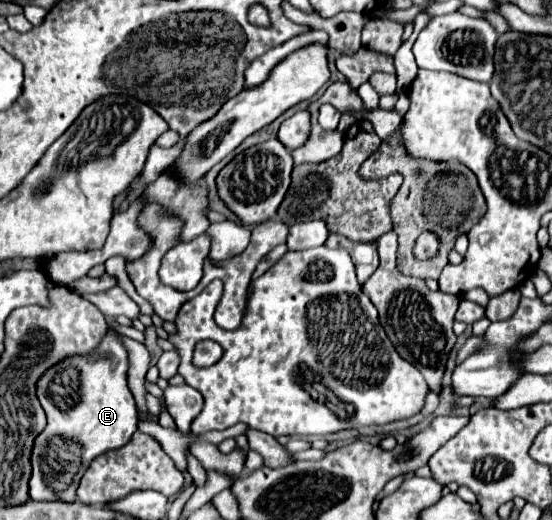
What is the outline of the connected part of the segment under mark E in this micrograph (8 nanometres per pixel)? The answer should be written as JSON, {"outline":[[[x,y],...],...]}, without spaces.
{"outline":[[[109,328],[107,336],[99,344],[99,348],[89,356],[71,356],[61,364],[47,370],[37,382],[37,396],[47,414],[47,428],[35,440],[33,450],[33,476],[29,486],[31,500],[61,500],[75,502],[79,480],[89,468],[89,464],[103,452],[121,448],[129,442],[133,432],[137,430],[137,406],[131,398],[131,390],[127,388],[127,352],[121,340]]]}

